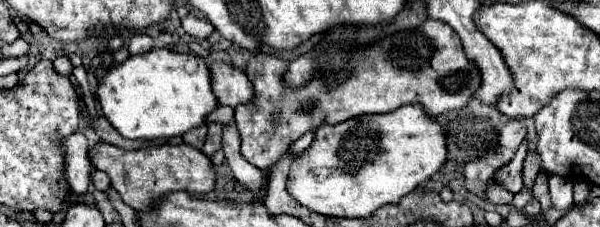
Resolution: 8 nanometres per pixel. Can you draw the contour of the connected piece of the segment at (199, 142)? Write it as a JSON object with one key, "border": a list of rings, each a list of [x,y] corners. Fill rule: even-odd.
{"border":[[[202,126],[202,130],[192,130],[190,134],[184,134],[182,140],[198,150],[204,148],[204,142],[206,142],[206,126]]]}

